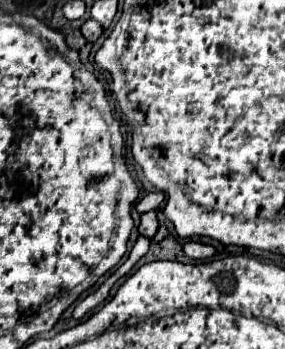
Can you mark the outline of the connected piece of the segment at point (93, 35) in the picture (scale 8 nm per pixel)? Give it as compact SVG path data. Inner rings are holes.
M87 19L85 23L83 23L83 27L81 27L81 33L83 33L83 37L87 39L87 41L97 41L99 39L99 35L103 33L103 27L95 21L95 19Z

